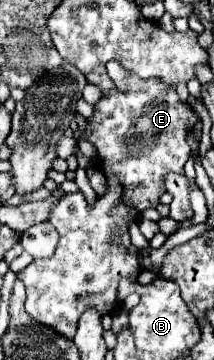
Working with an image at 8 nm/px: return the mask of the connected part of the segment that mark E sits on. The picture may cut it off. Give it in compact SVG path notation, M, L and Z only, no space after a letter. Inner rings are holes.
M110 60L108 76L114 80L114 92L106 92L94 106L94 116L86 120L86 130L74 132L76 140L88 140L98 150L98 168L106 170L108 190L104 196L96 196L94 204L88 204L84 194L66 194L50 212L50 224L58 230L60 242L52 258L34 260L24 270L16 274L26 286L26 312L38 320L38 324L54 328L60 336L72 340L76 334L76 324L82 312L88 308L96 308L102 316L112 314L114 308L120 308L128 294L144 292L144 286L138 282L140 262L136 256L136 248L130 242L128 226L138 222L142 212L148 208L156 208L160 204L160 196L166 192L162 188L162 180L168 172L184 174L184 164L190 158L188 136L194 124L198 122L196 112L180 102L174 88L166 88L162 80L142 80L130 72L126 72L116 60ZM124 206L134 212L124 212Z

